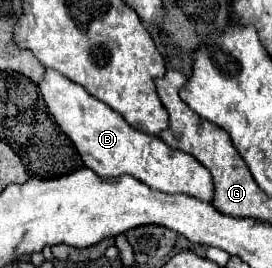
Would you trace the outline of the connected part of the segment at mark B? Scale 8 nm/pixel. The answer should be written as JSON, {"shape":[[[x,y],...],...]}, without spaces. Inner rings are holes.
{"shape":[[[47,70],[45,80],[39,84],[39,90],[43,90],[41,96],[47,104],[49,114],[57,120],[59,128],[71,138],[85,166],[97,172],[99,176],[115,178],[121,174],[129,174],[153,190],[165,194],[189,194],[197,200],[209,204],[213,202],[215,188],[211,174],[191,154],[169,148],[157,136],[133,130],[119,112],[93,98],[81,84],[71,82],[59,72]]]}

